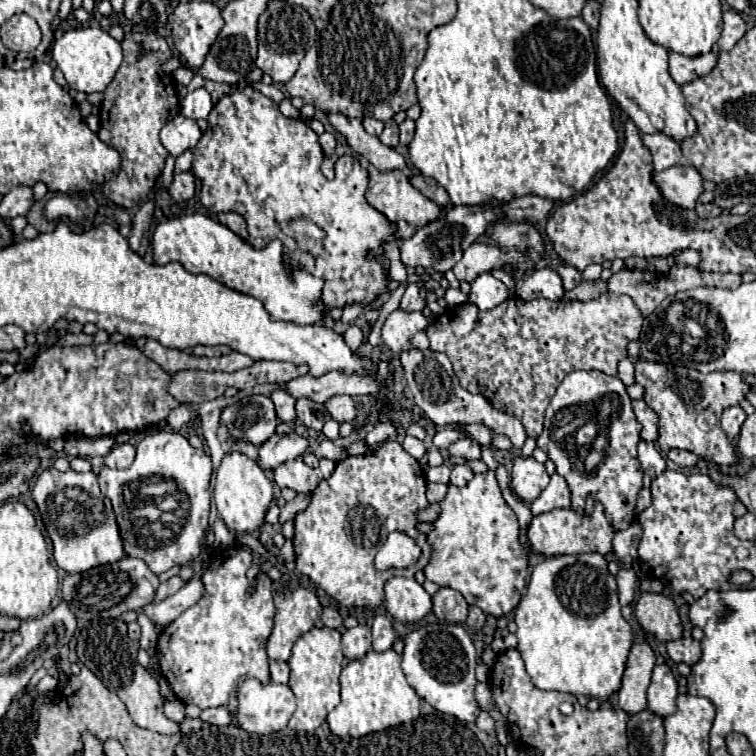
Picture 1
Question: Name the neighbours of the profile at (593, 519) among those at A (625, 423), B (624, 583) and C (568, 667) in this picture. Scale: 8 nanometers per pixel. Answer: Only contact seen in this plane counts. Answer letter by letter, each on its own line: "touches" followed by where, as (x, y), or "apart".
A: touches (603, 511)
B: apart
C: touches (575, 554)

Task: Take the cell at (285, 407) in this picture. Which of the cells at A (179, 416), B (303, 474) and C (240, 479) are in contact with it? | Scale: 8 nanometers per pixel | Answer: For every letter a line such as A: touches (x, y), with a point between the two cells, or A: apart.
A: apart
B: apart
C: apart

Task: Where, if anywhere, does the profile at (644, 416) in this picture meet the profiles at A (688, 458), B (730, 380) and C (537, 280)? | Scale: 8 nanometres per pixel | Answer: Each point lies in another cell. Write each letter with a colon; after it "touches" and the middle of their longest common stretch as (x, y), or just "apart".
A: apart
B: touches (656, 414)
C: apart

